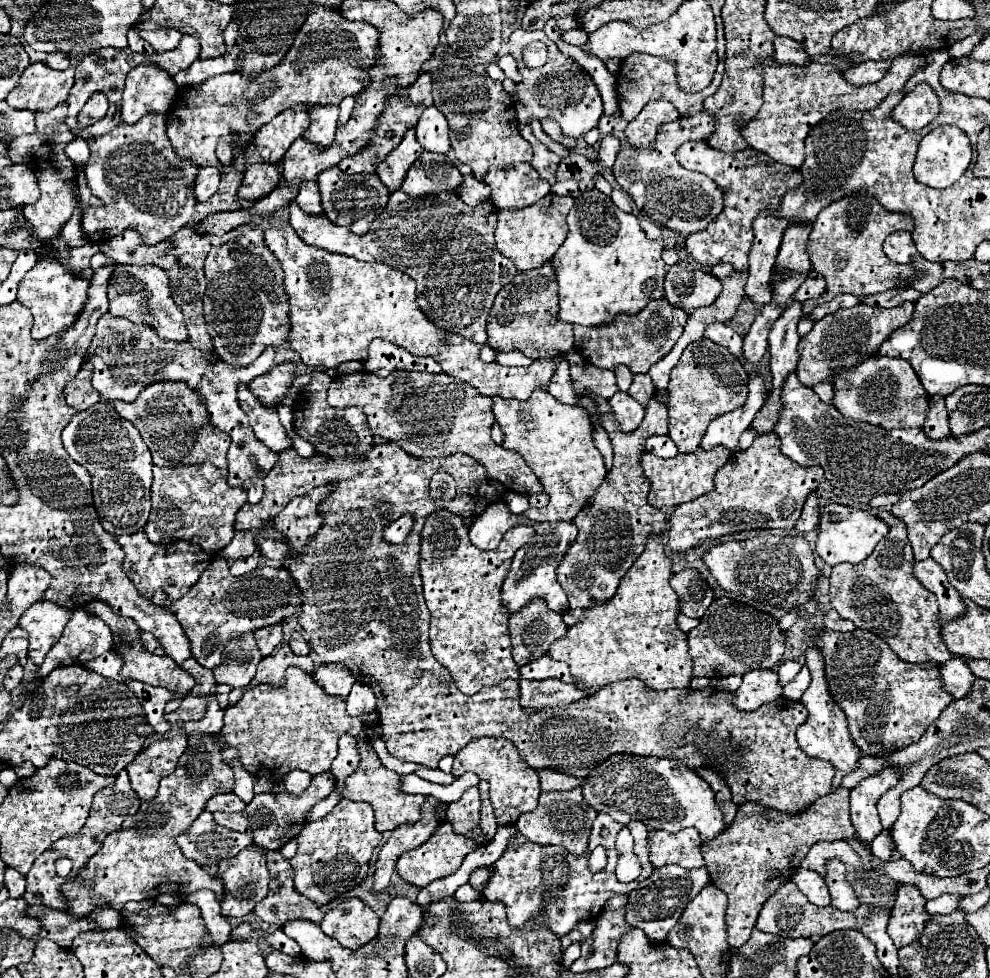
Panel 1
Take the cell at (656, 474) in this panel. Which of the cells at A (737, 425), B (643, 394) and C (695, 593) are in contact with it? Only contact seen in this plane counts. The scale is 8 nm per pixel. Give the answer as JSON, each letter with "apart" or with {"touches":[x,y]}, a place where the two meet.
{"A":{"touches":[715,446]},"B":"apart","C":"apart"}

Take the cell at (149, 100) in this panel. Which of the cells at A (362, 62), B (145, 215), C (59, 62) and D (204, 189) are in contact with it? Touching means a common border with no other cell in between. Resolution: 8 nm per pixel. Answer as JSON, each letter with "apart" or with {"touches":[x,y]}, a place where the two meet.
{"A":{"touches":[173,100]},"B":{"touches":[143,115]},"C":"apart","D":"apart"}

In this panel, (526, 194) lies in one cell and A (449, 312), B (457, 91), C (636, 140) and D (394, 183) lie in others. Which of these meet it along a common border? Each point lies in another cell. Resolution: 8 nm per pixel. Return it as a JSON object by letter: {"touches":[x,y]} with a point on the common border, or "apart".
{"A":{"touches":[493,204]},"B":{"touches":[505,168]},"C":"apart","D":"apart"}

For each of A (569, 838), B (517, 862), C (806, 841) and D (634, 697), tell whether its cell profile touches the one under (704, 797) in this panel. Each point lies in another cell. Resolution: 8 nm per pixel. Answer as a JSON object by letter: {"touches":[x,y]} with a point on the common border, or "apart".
{"A":{"touches":[586,801]},"B":{"touches":[611,817]},"C":{"touches":[715,836]},"D":{"touches":[643,755]}}

